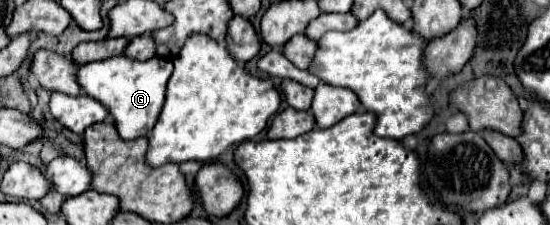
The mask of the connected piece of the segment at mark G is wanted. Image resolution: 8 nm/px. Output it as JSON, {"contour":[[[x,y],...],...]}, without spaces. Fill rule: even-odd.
{"contour":[[[113,56],[101,62],[89,62],[79,66],[77,82],[85,90],[85,96],[95,98],[97,102],[105,104],[109,114],[115,120],[117,134],[123,140],[135,140],[139,136],[147,136],[157,122],[157,116],[163,108],[165,100],[165,86],[173,72],[173,62],[165,58],[151,58],[145,62],[131,60],[127,56]]]}

